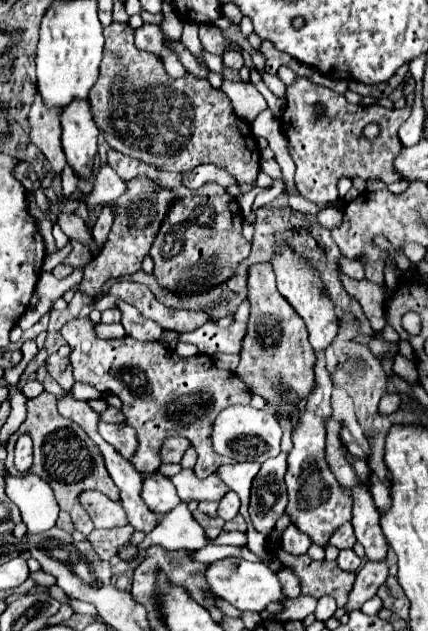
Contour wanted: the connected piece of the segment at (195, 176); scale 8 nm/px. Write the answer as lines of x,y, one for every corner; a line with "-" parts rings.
200,164
196,166
194,170
190,172
184,172
184,186
190,186
190,188
200,188
202,184
206,184
208,180
214,180
218,182
220,186
228,186
228,184
236,184
236,180
226,174
224,170
216,168
216,166
208,166
208,164

